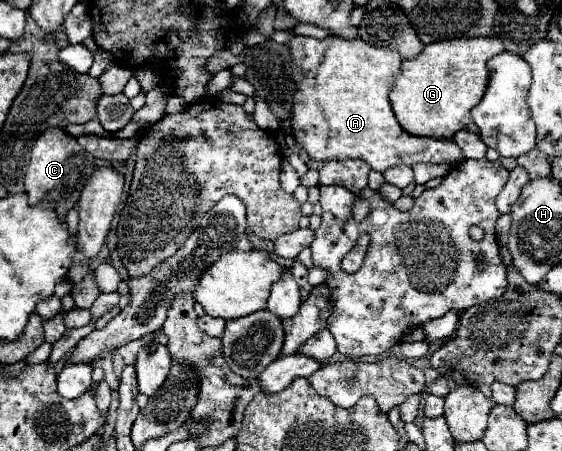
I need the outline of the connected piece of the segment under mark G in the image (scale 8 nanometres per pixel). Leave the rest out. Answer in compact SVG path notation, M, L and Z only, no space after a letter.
M464 37L426 45L416 59L402 61L402 73L390 93L398 123L412 135L452 137L460 129L478 131L472 125L470 111L486 93L490 81L488 59L502 53L498 37Z

